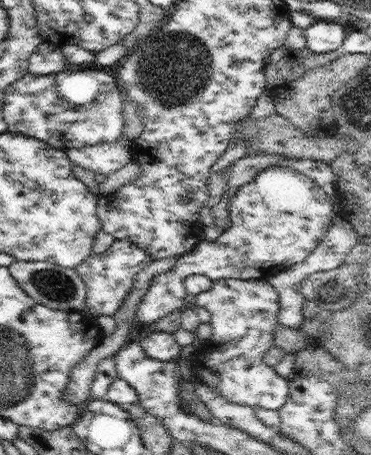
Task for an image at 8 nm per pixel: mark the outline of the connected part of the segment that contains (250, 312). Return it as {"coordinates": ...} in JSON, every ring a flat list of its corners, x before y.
{"coordinates":[[220,279,217,281,212,281,211,288,206,290,206,292,201,292,196,295,196,304,200,305,202,308,210,311,211,321,209,322,212,327,212,336,204,341,202,346,196,345,194,349,194,355,192,357,193,370,197,376,197,381,208,385,210,388,215,388,219,393,222,393,222,398,228,400,228,402,234,402,234,404,240,404,242,406,250,406,252,409,267,409,280,411,282,406,286,405,289,396,289,378,284,379,280,377,274,371,274,367,268,366,263,361,263,356,266,351,273,346,275,341,275,328,277,327,277,316,279,313,279,294,277,290,271,285,267,279,250,279,250,280,240,280,240,279]]}

